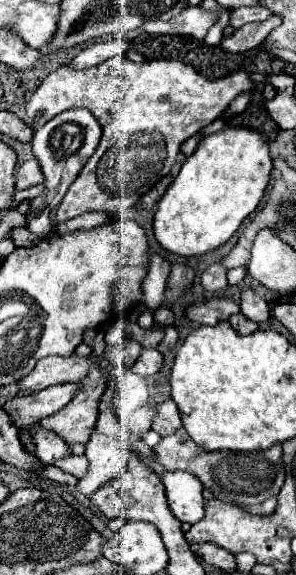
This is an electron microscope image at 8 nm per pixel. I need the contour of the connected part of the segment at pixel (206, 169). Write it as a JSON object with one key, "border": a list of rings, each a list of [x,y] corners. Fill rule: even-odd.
{"border":[[[222,128],[200,140],[194,154],[182,164],[178,178],[160,198],[156,214],[154,214],[154,236],[160,246],[168,252],[180,256],[196,256],[210,252],[222,246],[238,226],[256,210],[258,202],[262,200],[274,170],[274,160],[270,154],[268,138],[262,136],[258,130],[252,128]]]}

